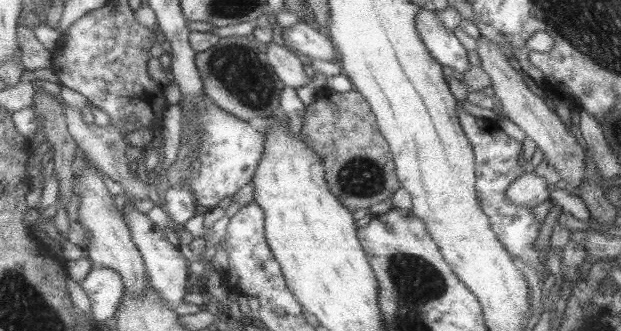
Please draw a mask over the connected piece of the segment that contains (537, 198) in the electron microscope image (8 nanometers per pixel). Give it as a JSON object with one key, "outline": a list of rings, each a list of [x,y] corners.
{"outline":[[[524,172],[515,178],[505,192],[505,197],[516,206],[535,207],[548,200],[547,182],[534,172]]]}

